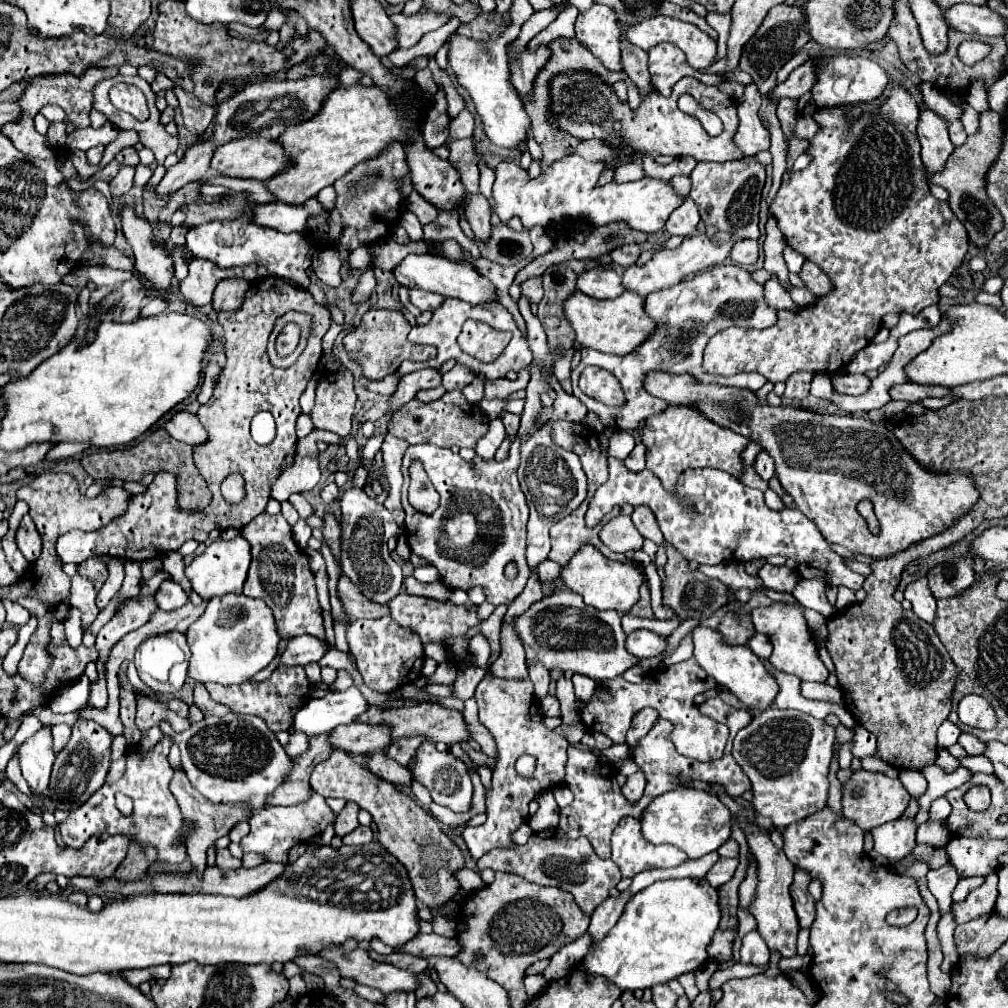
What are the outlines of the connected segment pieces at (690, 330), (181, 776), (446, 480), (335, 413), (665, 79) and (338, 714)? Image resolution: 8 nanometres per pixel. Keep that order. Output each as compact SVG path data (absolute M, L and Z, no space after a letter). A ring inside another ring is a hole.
M722 264L722 266L714 266L712 270L706 270L702 274L696 274L692 280L680 282L676 286L652 292L646 296L646 314L652 316L658 322L658 328L654 332L654 336L650 340L646 340L636 352L632 352L630 356L610 356L610 354L602 354L598 350L590 350L590 348L582 348L582 360L580 366L572 370L572 388L574 388L574 396L586 404L586 408L594 414L600 416L602 424L606 428L614 428L614 430L634 430L640 426L642 420L646 420L646 416L658 414L662 410L668 408L668 404L662 404L662 400L656 400L654 396L650 396L644 388L642 388L642 376L646 376L646 372L654 372L654 370L666 370L666 372L686 372L696 376L702 382L716 382L716 384L728 384L728 386L736 386L736 388L748 388L752 392L760 390L766 384L766 378L760 374L746 374L746 376L708 376L702 370L702 352L704 346L708 344L708 340L728 328L728 326L752 326L758 330L764 330L772 324L776 324L778 316L776 316L776 308L768 306L764 300L764 286L758 284L750 272L746 272L744 268L738 268L734 264ZM586 366L600 366L604 370L608 370L610 374L614 374L620 382L620 388L624 392L624 406L622 408L608 408L606 404L586 396L580 388L578 388L578 378L582 374L582 370Z
M182 768L174 770L174 776L170 780L170 792L174 794L174 798L180 804L180 810L184 814L184 820L188 824L192 824L190 834L186 836L186 850L192 862L192 868L198 868L198 872L202 872L202 868L206 868L206 850L208 846L212 846L212 842L216 842L220 836L226 836L236 824L240 822L248 822L252 812L248 804L212 804L210 800L206 800L198 790L192 788L192 784L186 778L186 772Z
M532 366L532 380L526 388L526 406L522 412L522 424L518 430L518 438L510 446L510 456L504 462L490 460L482 464L482 460L476 458L474 468L480 470L478 474L472 474L472 466L466 464L459 454L440 448L434 444L418 444L410 446L404 452L402 458L402 508L406 512L404 528L408 536L408 546L412 554L420 556L426 564L432 564L442 584L448 590L470 590L474 586L480 586L486 594L486 602L500 606L510 604L514 598L518 598L528 582L528 568L526 568L526 520L528 520L528 508L526 498L522 496L516 468L518 468L518 448L522 438L534 430L536 420L540 416L542 404L540 394L546 394L550 390L544 374L538 366ZM418 458L424 464L424 470L428 478L436 486L440 494L438 510L432 514L416 512L408 502L408 468L412 460ZM514 562L518 566L518 574L514 580L508 580L504 576L506 564Z
M348 370L324 374L316 388L316 404L310 412L316 428L348 436L354 414L354 378Z
M658 44L648 52L648 56L650 56L648 68L652 74L652 86L658 92L662 92L662 96L670 96L674 84L686 76L692 76L704 84L718 86L718 80L714 80L714 74L710 72L700 74L698 70L692 70L684 54L680 52L680 48L674 44Z
M352 686L344 692L328 692L320 700L308 700L294 718L294 730L304 730L308 736L326 734L342 724L352 724L368 710L368 700Z

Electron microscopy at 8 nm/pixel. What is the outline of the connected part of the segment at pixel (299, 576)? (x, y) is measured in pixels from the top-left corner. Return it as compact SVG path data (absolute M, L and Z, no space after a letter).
M262 512L250 524L246 524L246 528L242 528L242 534L250 540L252 546L252 564L242 594L250 598L262 598L268 604L268 608L274 612L276 630L282 640L310 634L326 642L314 574L310 570L306 554L292 538L290 524L280 514L270 516Z

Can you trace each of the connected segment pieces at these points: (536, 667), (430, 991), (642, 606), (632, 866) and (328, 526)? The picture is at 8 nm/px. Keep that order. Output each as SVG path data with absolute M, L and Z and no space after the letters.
M534 662L528 666L530 680L534 682L534 690L538 698L544 698L548 694L548 684L550 684L550 674L542 662Z
M422 972L422 974L416 974L418 980L422 980L422 988L418 988L418 994L416 996L422 996L422 998L432 998L434 996L434 982Z
M648 586L642 588L642 600L638 600L638 604L632 608L632 616L654 618L654 612L650 608L650 590L648 590Z
M624 818L612 834L612 860L620 868L622 876L634 878L642 870L680 866L688 862L688 856L676 846L656 846L644 840L640 832L640 822L636 822L634 818Z
M326 514L322 522L324 522L324 528L322 528L324 542L328 544L336 562L340 564L340 522L334 518L334 514Z

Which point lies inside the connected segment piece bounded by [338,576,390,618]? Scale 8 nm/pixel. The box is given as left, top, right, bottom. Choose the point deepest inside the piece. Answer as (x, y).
(356, 605)

